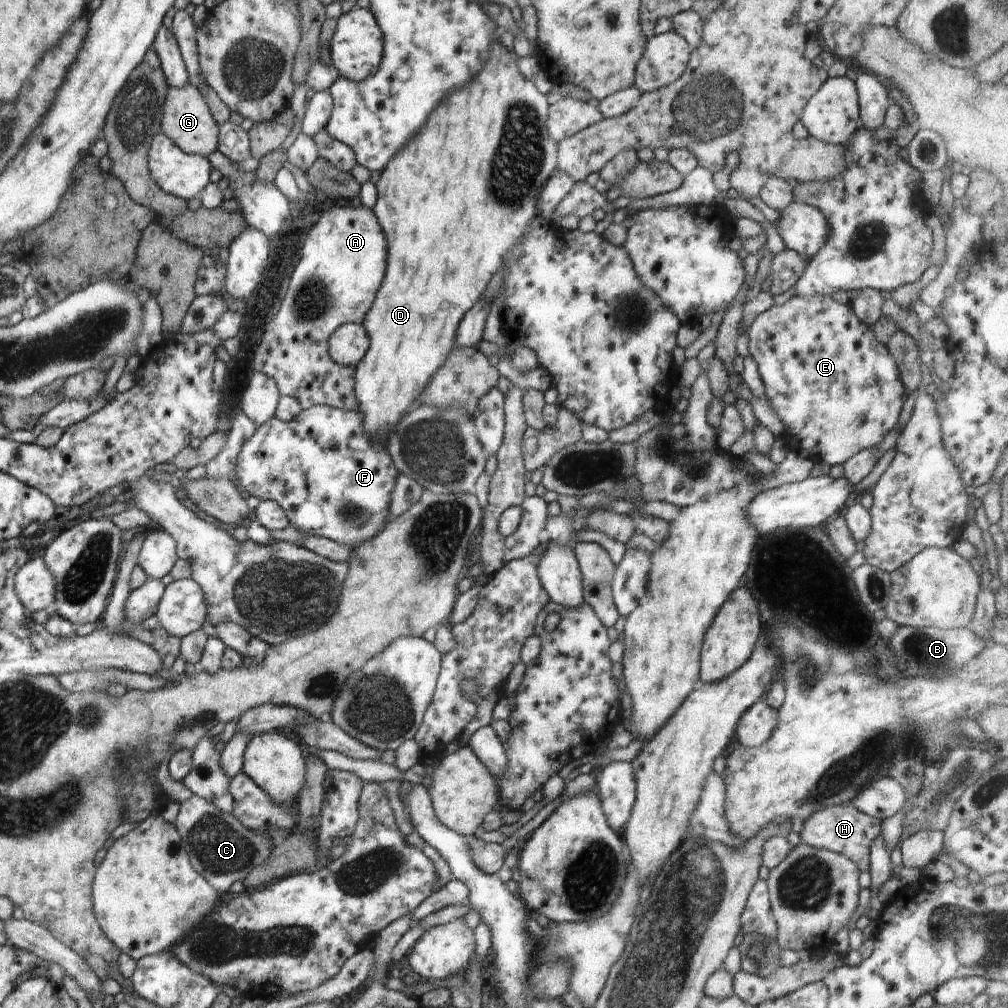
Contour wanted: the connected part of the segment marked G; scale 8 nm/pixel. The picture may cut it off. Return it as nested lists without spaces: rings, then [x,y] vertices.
[[[189,83],[180,86],[180,88],[168,88],[160,129],[186,154],[208,157],[217,151],[219,145],[220,126],[214,120],[214,116],[212,116],[208,104],[202,98],[202,94],[196,89],[196,86]]]

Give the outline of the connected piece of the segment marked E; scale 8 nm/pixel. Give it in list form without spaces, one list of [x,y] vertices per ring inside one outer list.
[[[792,296],[788,302],[782,306],[773,305],[766,312],[760,314],[748,327],[748,350],[750,356],[758,365],[758,372],[762,377],[762,382],[766,387],[766,397],[772,403],[772,409],[776,416],[780,418],[784,425],[782,437],[786,440],[798,438],[798,444],[809,453],[809,456],[818,456],[822,462],[828,466],[838,464],[844,465],[846,460],[859,454],[862,450],[873,448],[880,444],[882,440],[898,425],[898,420],[907,397],[906,388],[901,382],[894,358],[890,355],[888,348],[876,340],[870,327],[858,321],[850,305],[839,304],[832,297],[812,296]]]

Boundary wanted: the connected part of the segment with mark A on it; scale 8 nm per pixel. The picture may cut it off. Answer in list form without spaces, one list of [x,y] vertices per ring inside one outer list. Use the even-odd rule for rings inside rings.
[[[363,205],[354,208],[354,206],[344,206],[330,208],[322,214],[318,223],[309,231],[307,234],[307,240],[304,242],[304,245],[301,249],[301,258],[295,270],[290,278],[288,290],[282,300],[282,304],[276,312],[275,316],[271,319],[271,322],[266,324],[266,330],[264,330],[264,336],[262,336],[262,342],[258,344],[258,348],[254,352],[254,371],[262,372],[267,378],[273,379],[276,382],[279,394],[290,396],[291,398],[297,399],[298,404],[302,409],[308,409],[312,406],[317,405],[327,405],[332,406],[333,408],[338,408],[341,410],[354,410],[358,411],[358,400],[354,396],[354,367],[352,366],[342,366],[338,365],[336,362],[333,362],[329,354],[329,337],[334,333],[334,330],[346,324],[346,322],[354,322],[357,324],[363,324],[364,316],[366,312],[370,310],[374,300],[376,299],[376,294],[382,285],[384,279],[384,270],[386,270],[387,260],[387,244],[386,238],[378,224],[378,220],[374,215],[372,209],[365,208]]]

